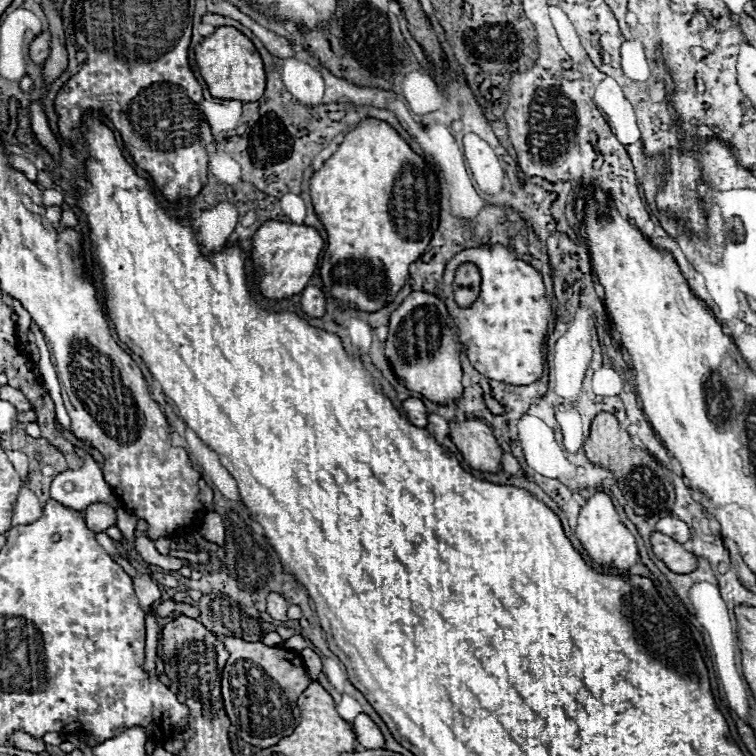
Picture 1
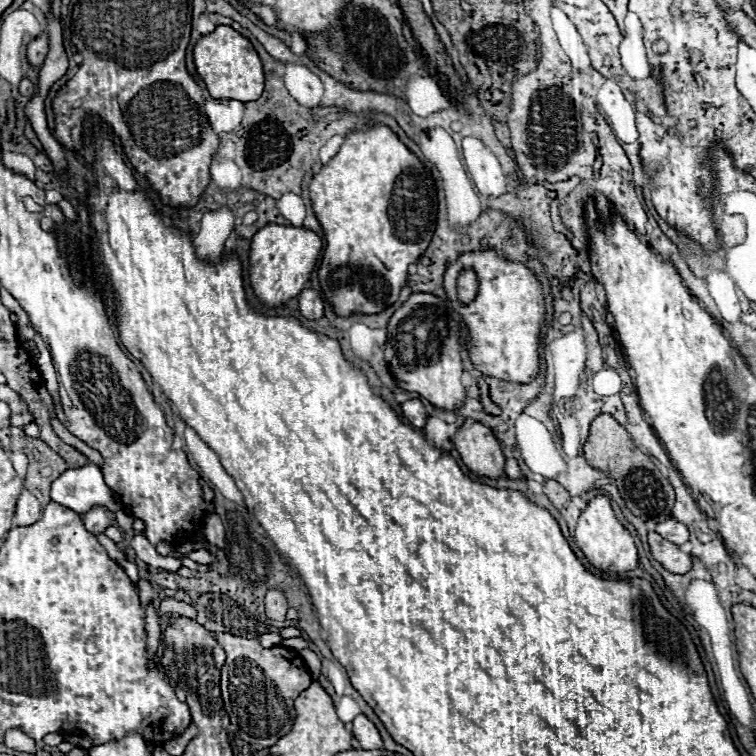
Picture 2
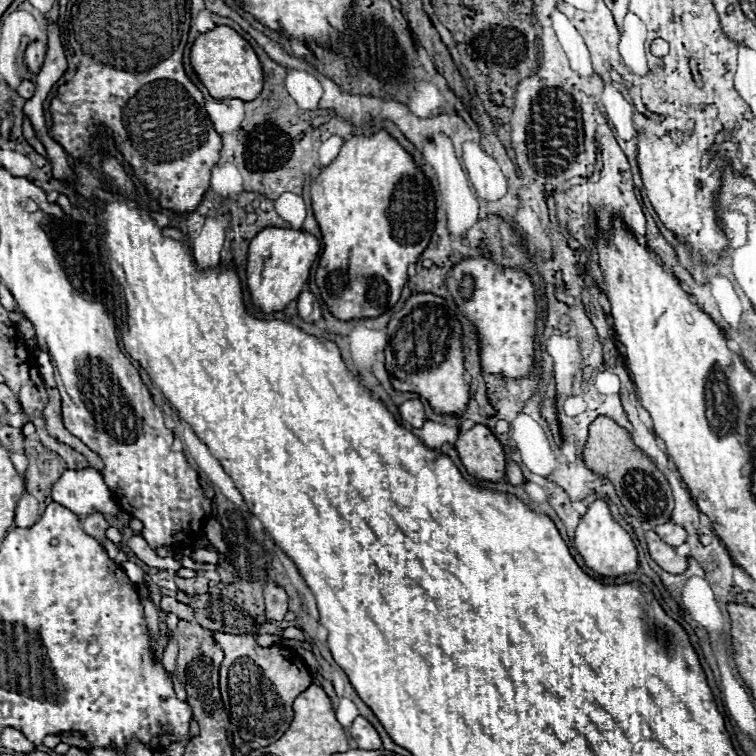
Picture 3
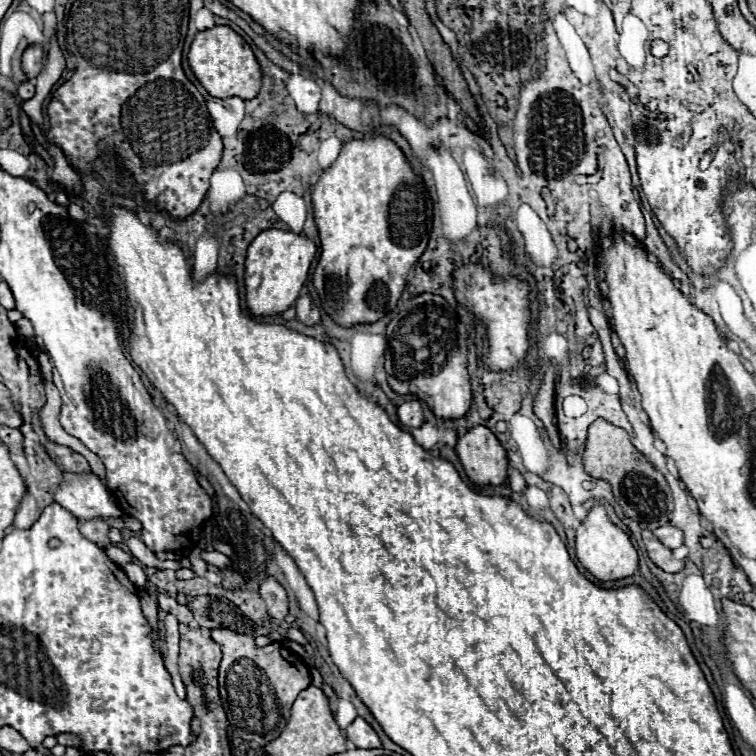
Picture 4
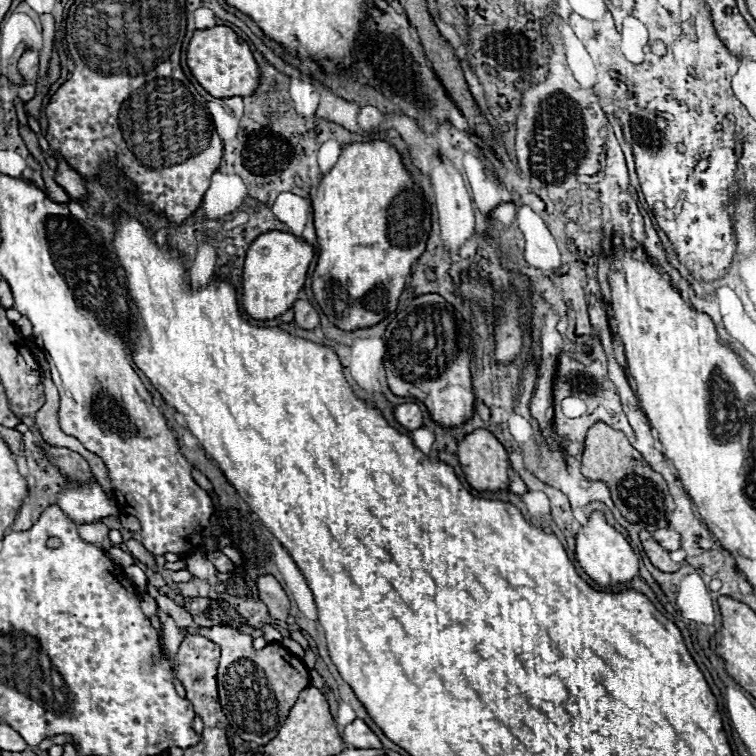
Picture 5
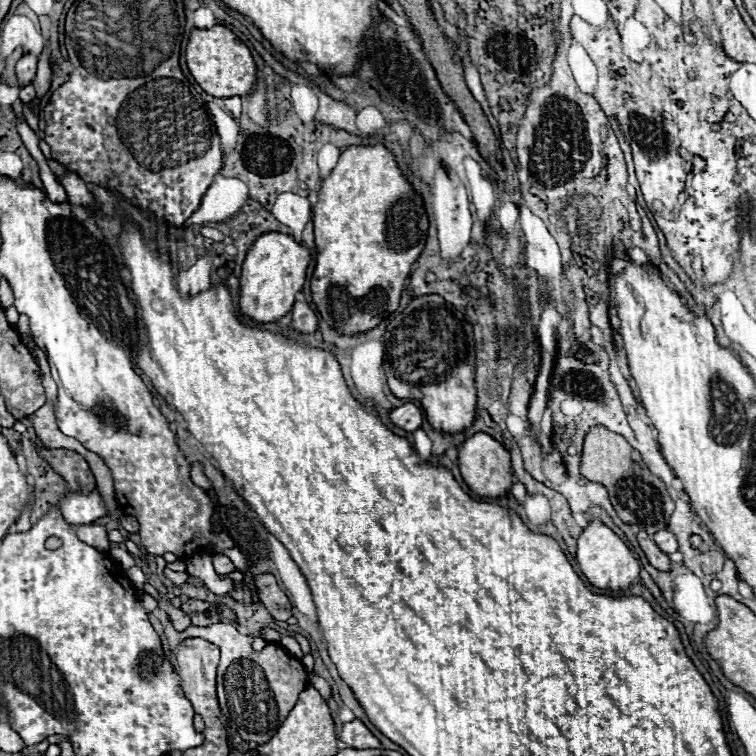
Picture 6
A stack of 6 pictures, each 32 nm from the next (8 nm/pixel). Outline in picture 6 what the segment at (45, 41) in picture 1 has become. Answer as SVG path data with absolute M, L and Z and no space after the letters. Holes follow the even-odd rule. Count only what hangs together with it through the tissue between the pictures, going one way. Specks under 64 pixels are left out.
M24 54L16 62L16 76L18 76L20 86L26 86L26 84L34 82L34 78L36 78L36 64L38 64L38 58L34 54Z

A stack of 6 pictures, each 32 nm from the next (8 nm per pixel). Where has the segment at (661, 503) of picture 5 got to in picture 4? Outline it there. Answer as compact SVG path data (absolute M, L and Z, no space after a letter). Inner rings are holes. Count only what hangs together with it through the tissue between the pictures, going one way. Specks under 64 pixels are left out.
M598 418L596 422L592 422L588 428L588 440L586 440L586 450L584 450L584 468L590 476L608 480L612 484L614 496L628 518L638 518L652 526L668 522L668 516L674 510L668 482L664 474L658 472L646 460L646 456L632 446L626 430L610 424L604 418Z

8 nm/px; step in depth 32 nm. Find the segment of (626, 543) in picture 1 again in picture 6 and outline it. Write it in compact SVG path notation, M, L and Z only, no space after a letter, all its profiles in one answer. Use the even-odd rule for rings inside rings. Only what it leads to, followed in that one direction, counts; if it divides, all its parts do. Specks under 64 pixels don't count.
M592 520L578 536L576 562L582 574L602 590L628 590L640 574L640 562L632 556L626 542L600 520Z

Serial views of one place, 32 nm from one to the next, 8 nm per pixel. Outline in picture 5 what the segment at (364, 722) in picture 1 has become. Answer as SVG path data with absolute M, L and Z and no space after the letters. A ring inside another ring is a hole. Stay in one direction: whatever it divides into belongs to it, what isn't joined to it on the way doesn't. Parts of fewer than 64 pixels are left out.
M356 718L352 724L348 724L342 732L342 738L346 744L352 744L354 748L382 748L378 736L364 724L364 720Z

